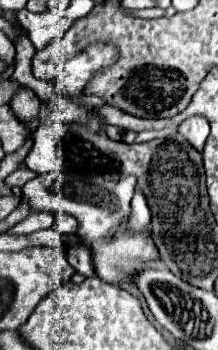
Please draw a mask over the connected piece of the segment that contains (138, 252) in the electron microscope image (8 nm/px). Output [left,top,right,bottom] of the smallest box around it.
[21,173,159,285]

